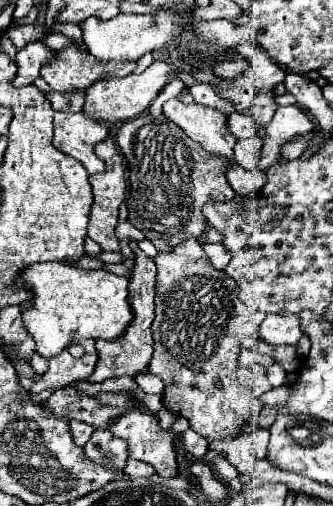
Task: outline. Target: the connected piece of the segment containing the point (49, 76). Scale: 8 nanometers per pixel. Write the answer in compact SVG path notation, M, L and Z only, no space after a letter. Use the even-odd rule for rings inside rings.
M69 46L57 52L55 62L43 68L41 78L55 92L73 92L85 90L103 78L123 78L131 74L135 66L135 62L99 62L85 50Z

